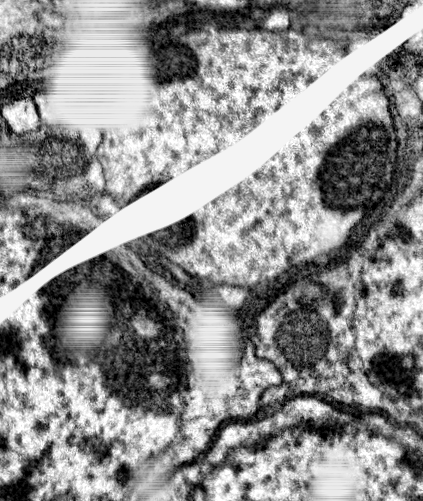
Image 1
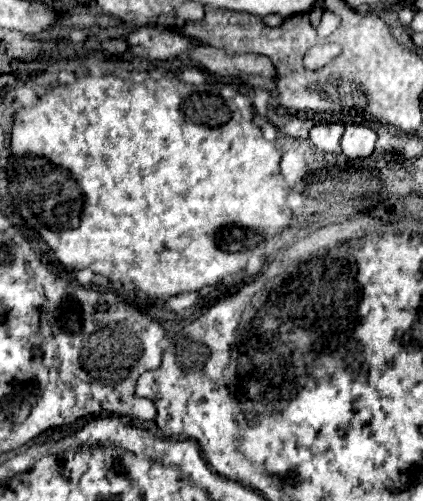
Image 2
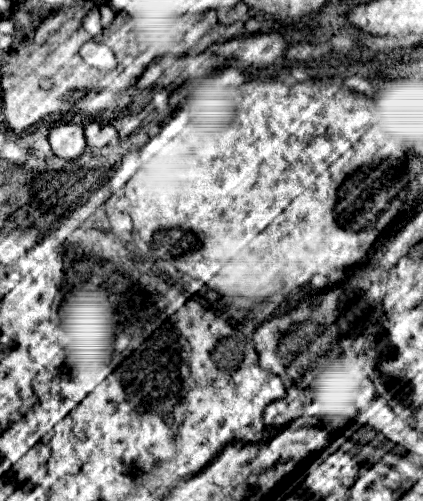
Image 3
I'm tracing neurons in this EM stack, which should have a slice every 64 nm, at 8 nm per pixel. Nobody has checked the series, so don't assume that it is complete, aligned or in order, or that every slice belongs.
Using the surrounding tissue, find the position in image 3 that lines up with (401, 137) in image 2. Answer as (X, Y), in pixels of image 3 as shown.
(21, 137)

